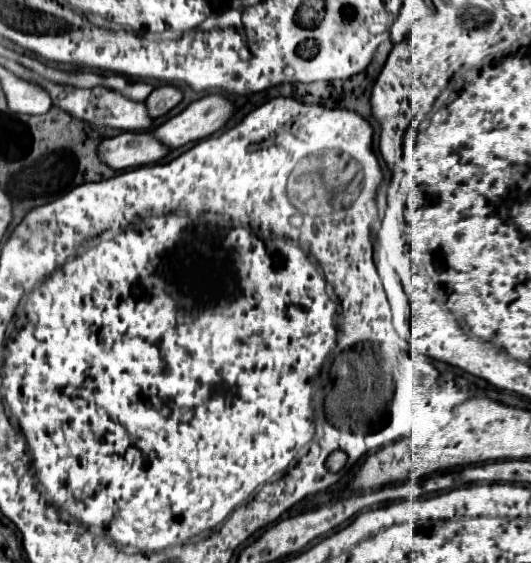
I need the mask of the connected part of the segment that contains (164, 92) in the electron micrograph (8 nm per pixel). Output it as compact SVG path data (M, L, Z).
M162 85L162 87L156 87L150 93L150 97L146 99L146 107L148 107L150 117L156 119L156 117L166 115L180 101L182 101L182 91L178 87L174 87L174 85Z

